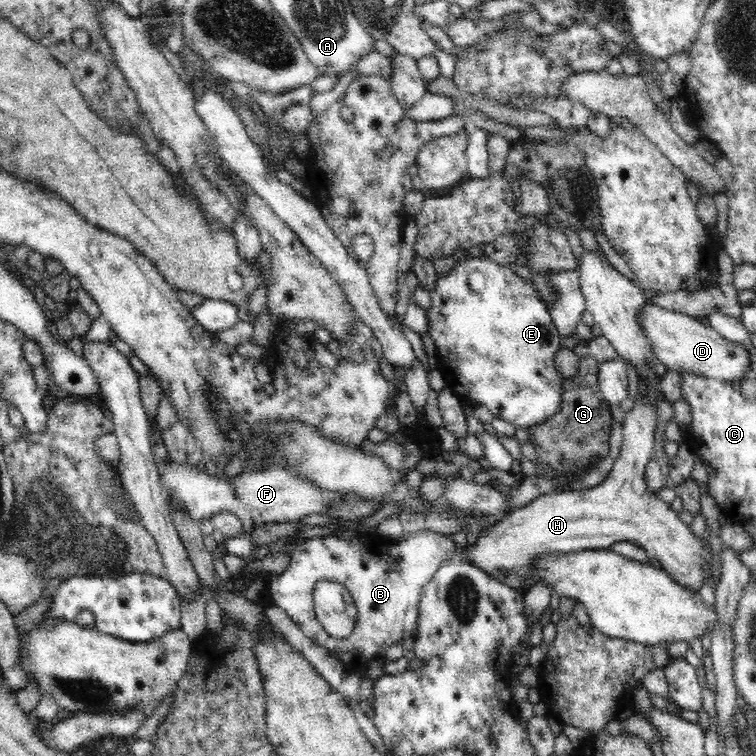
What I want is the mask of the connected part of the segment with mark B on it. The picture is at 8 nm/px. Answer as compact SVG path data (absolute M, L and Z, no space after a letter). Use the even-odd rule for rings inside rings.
M424 529L417 533L404 532L401 541L396 546L390 546L388 552L378 558L368 558L366 556L366 546L362 544L360 537L338 538L334 535L316 536L308 538L306 542L297 542L294 550L290 552L290 564L282 574L274 574L268 586L268 599L276 603L280 609L284 610L294 624L302 630L302 633L316 644L328 649L330 654L336 655L341 661L347 663L365 663L373 659L383 659L384 654L394 642L401 642L406 637L414 637L417 629L418 601L422 587L434 576L439 565L446 561L455 552L456 546L452 541L452 535L445 535ZM320 580L330 580L344 584L350 591L355 605L357 606L357 620L354 630L350 636L344 639L336 639L328 635L317 620L314 613L314 603L312 593L316 582Z

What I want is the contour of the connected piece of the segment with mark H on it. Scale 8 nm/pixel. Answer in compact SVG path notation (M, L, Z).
M640 396L636 398L636 404L630 412L626 414L624 418L623 426L623 443L621 445L621 451L615 460L613 467L607 477L604 480L597 484L595 487L590 487L590 490L554 490L553 492L548 492L543 495L539 495L534 499L534 502L530 502L524 507L513 509L508 515L502 518L502 520L496 522L493 527L489 528L489 531L486 532L484 536L481 536L481 539L476 539L473 543L467 543L466 546L463 547L466 552L466 557L470 557L470 561L474 562L474 565L478 566L482 570L485 570L492 578L496 578L500 582L511 586L514 589L521 589L524 592L528 590L528 586L532 586L534 581L528 581L530 578L530 567L531 561L535 560L535 557L542 557L543 552L556 552L558 555L570 555L572 552L582 552L582 551L591 551L598 549L610 549L614 543L622 542L622 541L630 541L631 543L636 543L639 547L642 547L644 550L648 552L648 556L650 558L654 558L658 564L660 564L660 568L663 568L671 577L674 577L676 581L681 583L682 586L694 588L694 590L699 591L704 584L708 584L708 586L712 587L712 550L710 549L710 545L704 542L702 537L696 536L694 532L692 532L692 528L690 525L684 523L679 517L678 513L674 511L668 503L664 503L661 499L661 496L653 493L648 489L646 481L645 481L645 470L647 464L651 461L653 457L653 446L654 446L654 432L656 429L656 420L657 420L657 410L656 402L654 400L642 400Z

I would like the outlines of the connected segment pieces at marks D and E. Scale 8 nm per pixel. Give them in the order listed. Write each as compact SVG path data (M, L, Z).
M646 304L640 309L636 324L639 324L640 331L647 336L652 355L668 370L691 372L724 381L742 380L742 376L746 376L746 372L752 370L748 348L741 343L725 340L702 319L660 308L658 305Z
M486 255L463 258L456 265L456 268L450 268L444 276L438 275L437 279L434 290L430 291L430 308L426 310L426 321L428 321L428 336L432 337L436 345L435 357L438 359L436 370L443 376L445 386L450 387L452 392L462 401L469 402L474 406L485 406L495 418L506 420L513 426L523 429L542 424L542 422L552 418L554 414L558 414L562 408L563 396L561 396L561 392L563 391L562 381L564 378L561 378L560 373L555 369L553 361L556 354L558 354L558 350L562 347L560 334L554 325L547 305L543 304L543 301L539 299L535 287L525 278L520 278L510 267L498 264L486 257Z

